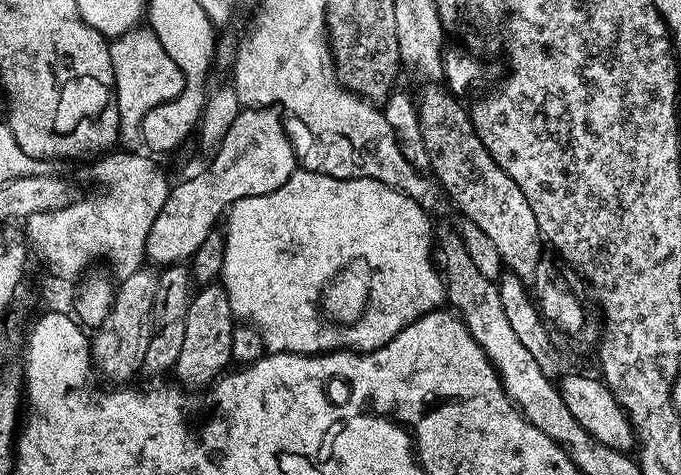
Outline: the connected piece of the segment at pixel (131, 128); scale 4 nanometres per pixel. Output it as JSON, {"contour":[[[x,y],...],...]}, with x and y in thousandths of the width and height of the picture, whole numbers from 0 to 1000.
{"contour":[[[206,55],[169,78],[160,95],[163,137],[167,139],[170,213],[175,236],[178,305],[197,316],[207,305],[207,261],[219,232],[251,213],[269,189],[272,164],[261,139],[247,135],[250,118],[238,105],[236,91],[223,63]]]}

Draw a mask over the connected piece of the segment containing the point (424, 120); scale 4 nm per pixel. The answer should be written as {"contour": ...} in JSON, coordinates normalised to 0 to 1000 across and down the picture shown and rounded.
{"contour":[[[634,173],[614,200],[611,238],[620,265],[620,299],[626,299],[626,324],[628,326],[628,354],[648,398],[675,436],[675,455],[683,463],[696,467],[717,499],[725,507],[731,535],[740,545],[740,560],[744,571],[759,579],[767,592],[781,594],[781,587],[793,573],[793,514],[796,499],[790,459],[784,459],[784,442],[778,442],[778,425],[767,400],[761,400],[761,383],[725,341],[720,316],[708,307],[708,291],[693,263],[693,248],[686,225],[674,219],[671,204],[659,194],[656,183]]]}

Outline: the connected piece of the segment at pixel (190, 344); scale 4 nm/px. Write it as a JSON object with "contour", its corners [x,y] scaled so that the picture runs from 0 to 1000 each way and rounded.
{"contour":[[[322,596],[298,600],[283,621],[279,653],[273,661],[273,705],[256,777],[256,792],[260,792],[257,798],[278,819],[300,821],[316,808],[342,764],[338,745],[338,703],[342,688],[344,667],[332,611]]]}

